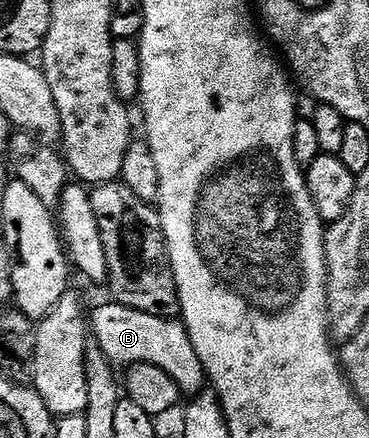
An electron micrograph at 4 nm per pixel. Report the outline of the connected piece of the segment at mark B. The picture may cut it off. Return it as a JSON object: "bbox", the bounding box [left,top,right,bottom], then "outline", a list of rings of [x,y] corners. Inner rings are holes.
{"bbox":[90,301,206,397],"outline":[[[115,301],[104,303],[101,307],[91,308],[90,331],[94,342],[102,349],[104,356],[114,365],[149,363],[174,377],[185,396],[195,397],[205,390],[206,376],[202,361],[188,336],[188,329],[176,319],[154,317],[130,309]]]}

